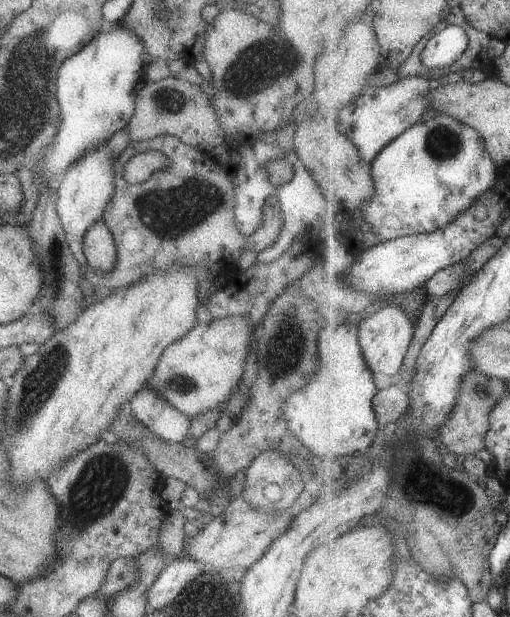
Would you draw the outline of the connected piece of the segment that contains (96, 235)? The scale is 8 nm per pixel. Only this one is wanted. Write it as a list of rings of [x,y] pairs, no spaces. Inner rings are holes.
[[[98,220],[84,233],[83,249],[87,265],[100,275],[115,269],[117,243],[104,220]]]

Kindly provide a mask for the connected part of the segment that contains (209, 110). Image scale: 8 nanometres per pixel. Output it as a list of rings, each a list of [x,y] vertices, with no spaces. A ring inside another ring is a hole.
[[[172,75],[159,81],[147,81],[137,92],[135,111],[126,128],[132,141],[172,135],[184,144],[209,154],[216,146],[226,144],[218,113],[206,93],[201,87]]]

